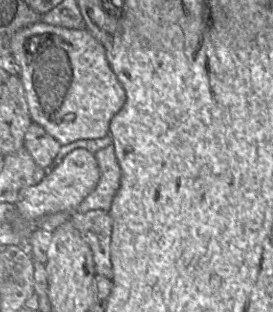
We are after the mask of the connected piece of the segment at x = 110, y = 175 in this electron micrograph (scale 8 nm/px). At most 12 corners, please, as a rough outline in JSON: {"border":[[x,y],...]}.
{"border":[[114,146],[94,154],[100,179],[76,211],[110,211],[121,169]]}

